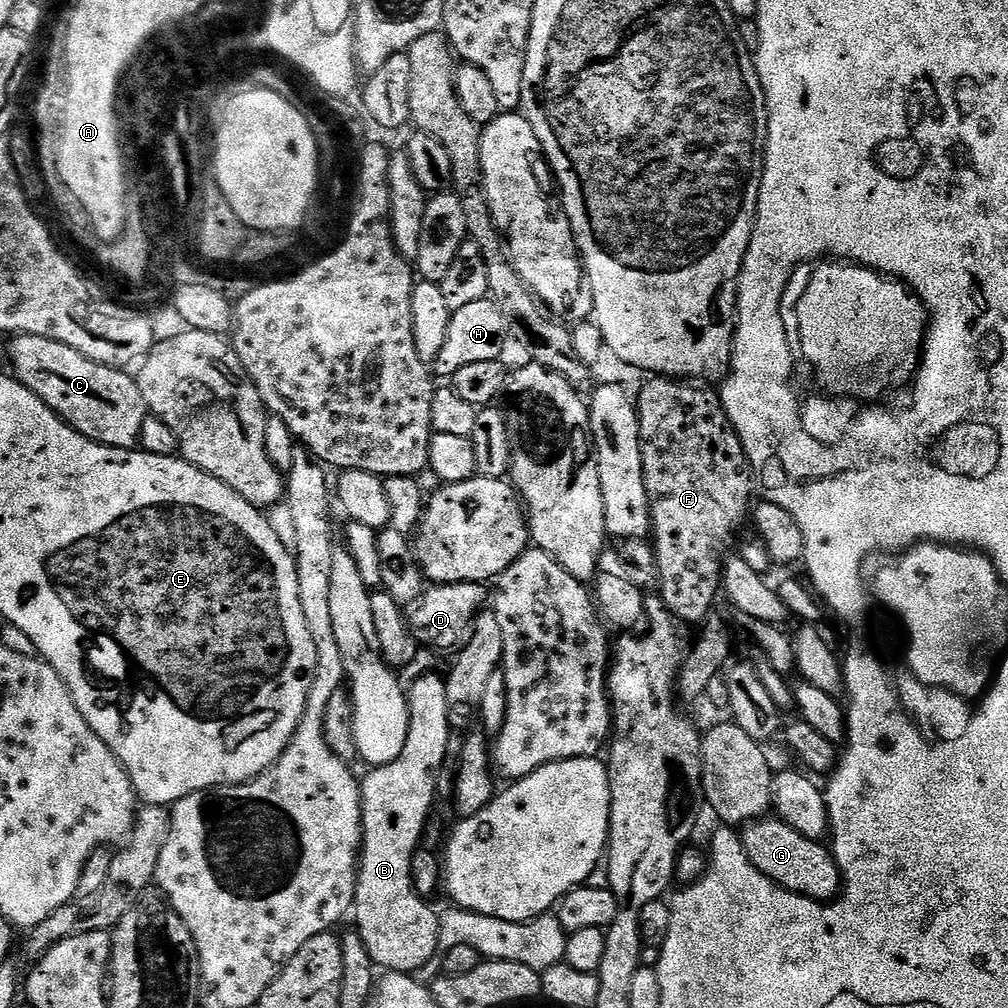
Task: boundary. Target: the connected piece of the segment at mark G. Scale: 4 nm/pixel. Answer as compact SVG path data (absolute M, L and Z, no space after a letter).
M761 818L743 829L744 849L753 866L766 878L811 900L831 902L842 891L840 867L821 841L811 840L779 818Z

